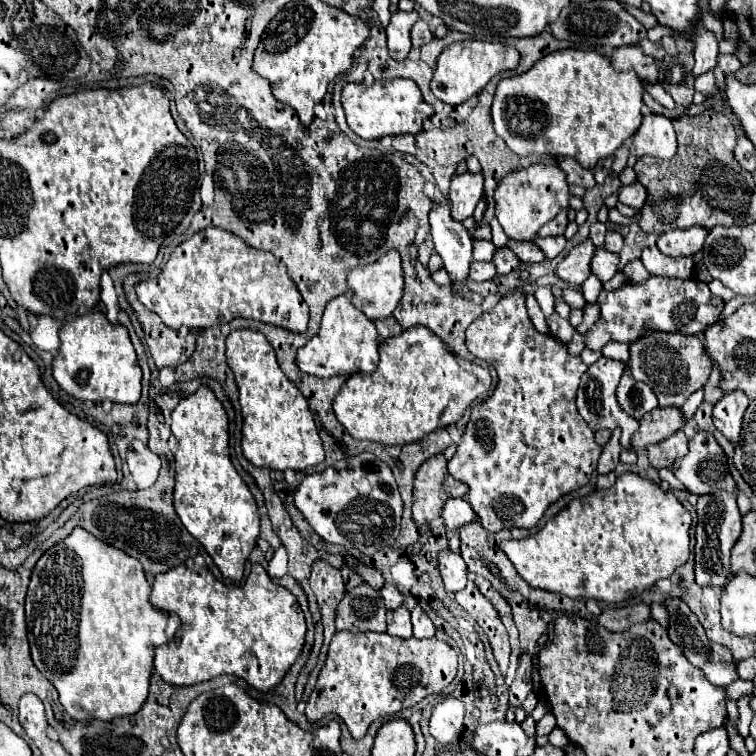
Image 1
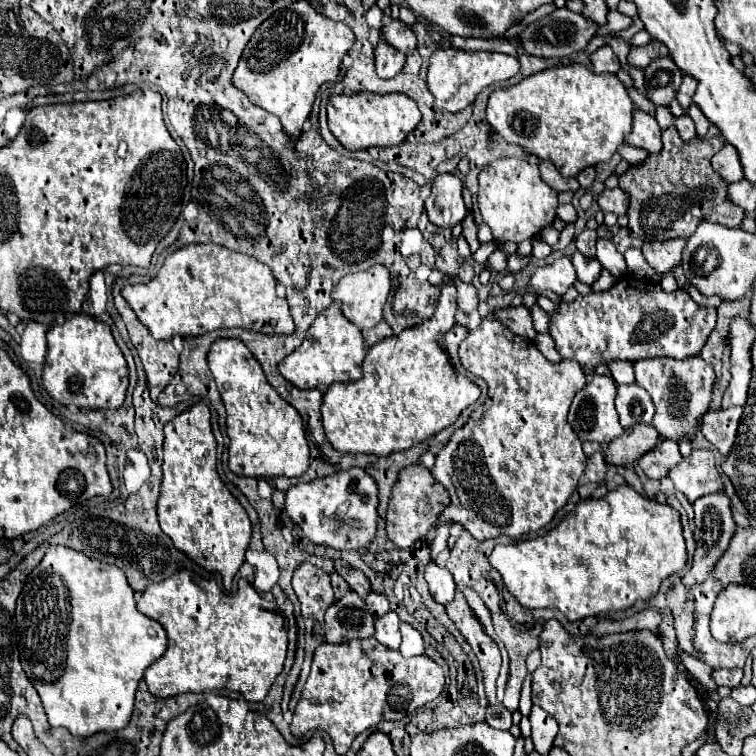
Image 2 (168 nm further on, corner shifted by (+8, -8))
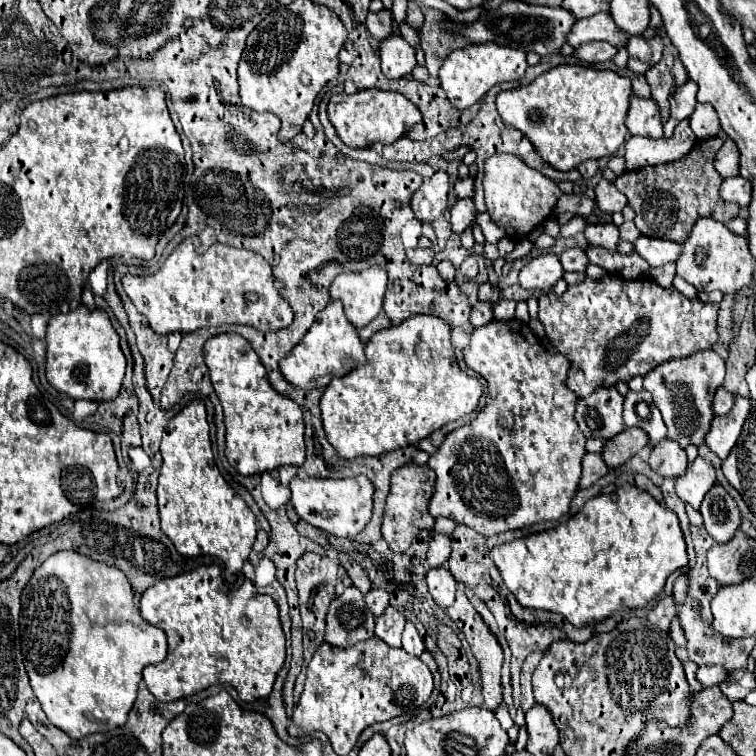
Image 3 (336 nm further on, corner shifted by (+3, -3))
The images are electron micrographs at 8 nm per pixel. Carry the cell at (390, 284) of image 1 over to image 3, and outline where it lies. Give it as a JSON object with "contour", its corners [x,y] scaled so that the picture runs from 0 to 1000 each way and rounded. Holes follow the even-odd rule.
{"contour":[[[487,353],[476,361],[450,361],[437,377],[437,393],[452,398],[460,425],[476,435],[505,411],[511,374],[513,366],[505,353]]]}

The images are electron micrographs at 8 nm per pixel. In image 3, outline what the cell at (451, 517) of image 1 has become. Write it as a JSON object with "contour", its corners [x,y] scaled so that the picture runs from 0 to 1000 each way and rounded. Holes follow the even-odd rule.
{"contour":[[[574,705],[569,710],[569,726],[566,726],[566,750],[582,750],[593,742],[595,737],[595,710],[593,708],[582,708],[582,705]]]}

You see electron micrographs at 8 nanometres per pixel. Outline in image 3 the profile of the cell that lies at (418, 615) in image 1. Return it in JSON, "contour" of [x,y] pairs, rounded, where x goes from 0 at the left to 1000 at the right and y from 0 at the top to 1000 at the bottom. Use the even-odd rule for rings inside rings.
{"contour":[[[537,824],[537,829],[534,829],[532,856],[534,856],[537,864],[550,866],[550,869],[556,869],[558,861],[561,861],[561,848],[558,848],[558,843],[553,840],[553,835],[550,835],[550,829],[545,824]]]}

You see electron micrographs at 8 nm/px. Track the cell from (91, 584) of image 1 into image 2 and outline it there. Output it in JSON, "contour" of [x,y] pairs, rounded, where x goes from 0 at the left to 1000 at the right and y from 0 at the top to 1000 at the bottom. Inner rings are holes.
{"contour":[[[65,722],[62,728],[62,735],[44,751],[44,757],[36,762],[33,767],[33,775],[30,775],[30,783],[25,786],[22,791],[22,810],[20,810],[20,825],[22,825],[22,854],[25,854],[25,865],[28,865],[28,881],[36,892],[36,897],[41,899],[41,905],[46,907],[46,913],[52,915],[54,921],[54,929],[60,934],[60,942],[62,942],[62,952],[67,960],[86,960],[97,974],[107,974],[107,976],[115,976],[126,968],[147,968],[147,966],[160,966],[171,958],[173,952],[173,944],[176,944],[176,931],[179,931],[179,915],[181,915],[181,907],[184,907],[184,899],[189,897],[189,889],[205,876],[210,873],[210,868],[218,862],[221,857],[221,836],[218,831],[187,812],[181,804],[179,804],[179,783],[176,778],[171,775],[168,770],[168,762],[165,757],[160,757],[155,749],[147,749],[147,746],[139,746],[134,741],[120,741],[115,738],[112,733],[102,730],[102,728],[94,728],[89,722]]]}

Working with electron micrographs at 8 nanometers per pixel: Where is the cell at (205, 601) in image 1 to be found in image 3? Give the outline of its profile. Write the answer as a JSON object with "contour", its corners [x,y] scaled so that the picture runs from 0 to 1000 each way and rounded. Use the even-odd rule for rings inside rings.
{"contour":[[[267,747],[257,755],[209,769],[188,787],[183,806],[198,827],[212,829],[222,843],[220,872],[190,885],[190,901],[209,927],[235,927],[286,903],[307,906],[320,927],[352,925],[357,919],[365,890],[378,872],[378,845],[370,827],[368,800],[357,787],[344,787],[333,769],[325,766],[317,779],[307,782],[291,761],[291,747]]]}

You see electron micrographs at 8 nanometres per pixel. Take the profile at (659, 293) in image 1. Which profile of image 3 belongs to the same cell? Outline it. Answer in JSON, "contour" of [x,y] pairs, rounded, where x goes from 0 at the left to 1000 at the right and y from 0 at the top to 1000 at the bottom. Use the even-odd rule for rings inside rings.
{"contour":[[[802,361],[794,369],[775,366],[772,372],[754,377],[741,393],[728,385],[712,393],[714,414],[712,422],[720,430],[722,446],[733,456],[733,462],[754,475],[754,491],[749,501],[749,512],[772,528],[783,522],[791,512],[812,512],[815,507],[831,507],[836,499],[852,499],[862,485],[889,478],[913,472],[929,462],[939,462],[950,451],[950,403],[947,401],[929,401],[926,396],[910,396],[892,380],[878,382],[860,366],[849,369],[823,369],[817,364]]]}

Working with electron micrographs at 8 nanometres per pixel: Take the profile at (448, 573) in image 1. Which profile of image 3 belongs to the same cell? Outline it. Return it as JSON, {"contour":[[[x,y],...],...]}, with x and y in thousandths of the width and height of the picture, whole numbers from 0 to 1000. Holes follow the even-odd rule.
{"contour":[[[590,750],[569,753],[563,758],[563,771],[566,771],[566,782],[569,782],[569,787],[571,787],[571,792],[577,795],[579,803],[590,806],[601,798],[601,792],[603,792],[603,769],[601,769],[598,758]]]}

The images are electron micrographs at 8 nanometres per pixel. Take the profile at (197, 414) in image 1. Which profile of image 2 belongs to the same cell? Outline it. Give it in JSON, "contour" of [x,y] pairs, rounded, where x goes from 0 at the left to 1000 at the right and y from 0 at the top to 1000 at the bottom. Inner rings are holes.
{"contour":[[[269,532],[239,545],[218,563],[216,640],[213,640],[213,656],[208,664],[208,680],[210,680],[213,701],[229,714],[229,720],[271,754],[290,757],[295,765],[298,780],[306,780],[308,765],[313,754],[319,751],[319,746],[324,743],[324,728],[329,725],[329,712],[332,712],[332,690],[324,672],[300,648],[300,643],[287,627],[284,593],[287,593],[287,585],[279,571],[279,545]]]}

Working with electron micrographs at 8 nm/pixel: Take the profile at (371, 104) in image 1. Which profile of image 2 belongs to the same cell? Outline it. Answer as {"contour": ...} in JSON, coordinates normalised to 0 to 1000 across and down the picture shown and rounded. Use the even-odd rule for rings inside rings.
{"contour":[[[440,124],[433,135],[433,156],[440,180],[459,198],[483,198],[491,193],[525,193],[536,188],[538,177],[557,161],[557,148],[552,138],[536,124]]]}

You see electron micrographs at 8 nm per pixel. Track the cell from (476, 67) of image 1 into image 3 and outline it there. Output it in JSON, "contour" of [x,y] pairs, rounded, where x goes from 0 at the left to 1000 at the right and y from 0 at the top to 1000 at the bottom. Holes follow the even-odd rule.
{"contour":[[[638,57],[638,60],[619,60],[614,65],[598,67],[590,78],[587,86],[582,89],[582,115],[587,118],[593,134],[603,144],[616,144],[635,134],[648,115],[664,107],[685,107],[693,102],[698,83],[696,83],[696,67],[690,65],[677,65],[677,62],[664,62],[653,57]]]}

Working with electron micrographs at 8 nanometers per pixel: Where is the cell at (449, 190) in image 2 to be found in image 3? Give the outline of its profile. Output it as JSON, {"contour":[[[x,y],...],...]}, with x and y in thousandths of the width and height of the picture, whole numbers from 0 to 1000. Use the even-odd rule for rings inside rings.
{"contour":[[[577,226],[569,237],[563,237],[542,263],[542,274],[548,274],[548,287],[558,295],[569,295],[585,287],[593,271],[593,250],[595,239],[587,226]]]}

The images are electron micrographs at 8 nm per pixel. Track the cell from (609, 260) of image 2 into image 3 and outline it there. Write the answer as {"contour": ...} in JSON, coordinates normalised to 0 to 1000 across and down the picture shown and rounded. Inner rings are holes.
{"contour":[[[794,295],[794,298],[778,298],[772,303],[772,311],[780,324],[791,324],[799,329],[812,329],[817,321],[817,300],[812,295]]]}

